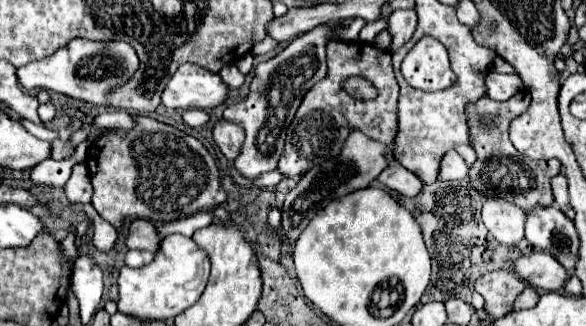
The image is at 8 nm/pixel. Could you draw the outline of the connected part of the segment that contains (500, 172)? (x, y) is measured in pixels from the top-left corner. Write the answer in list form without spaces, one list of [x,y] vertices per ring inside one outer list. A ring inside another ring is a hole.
[[[527,91],[523,93],[517,93],[515,97],[507,99],[505,103],[497,103],[497,101],[491,101],[487,95],[483,95],[479,101],[467,105],[465,109],[465,117],[467,118],[469,141],[471,141],[471,147],[475,149],[477,153],[477,161],[469,167],[469,179],[471,179],[471,185],[481,193],[481,195],[487,195],[487,193],[495,193],[495,197],[507,197],[511,201],[515,201],[515,205],[521,207],[521,187],[539,187],[535,191],[531,191],[531,199],[525,199],[525,213],[531,213],[533,205],[535,207],[547,207],[553,203],[553,193],[551,193],[551,179],[559,173],[559,167],[561,163],[557,159],[549,159],[549,161],[533,161],[533,159],[527,159],[527,157],[519,157],[519,151],[513,147],[513,143],[509,141],[509,123],[519,117],[521,113],[527,111],[527,107],[531,105],[531,95]],[[481,113],[495,113],[499,115],[499,121],[501,125],[495,129],[497,133],[491,135],[491,131],[483,131],[481,129],[479,117]],[[499,131],[503,131],[505,135],[505,145],[499,145],[501,143],[501,135]]]

